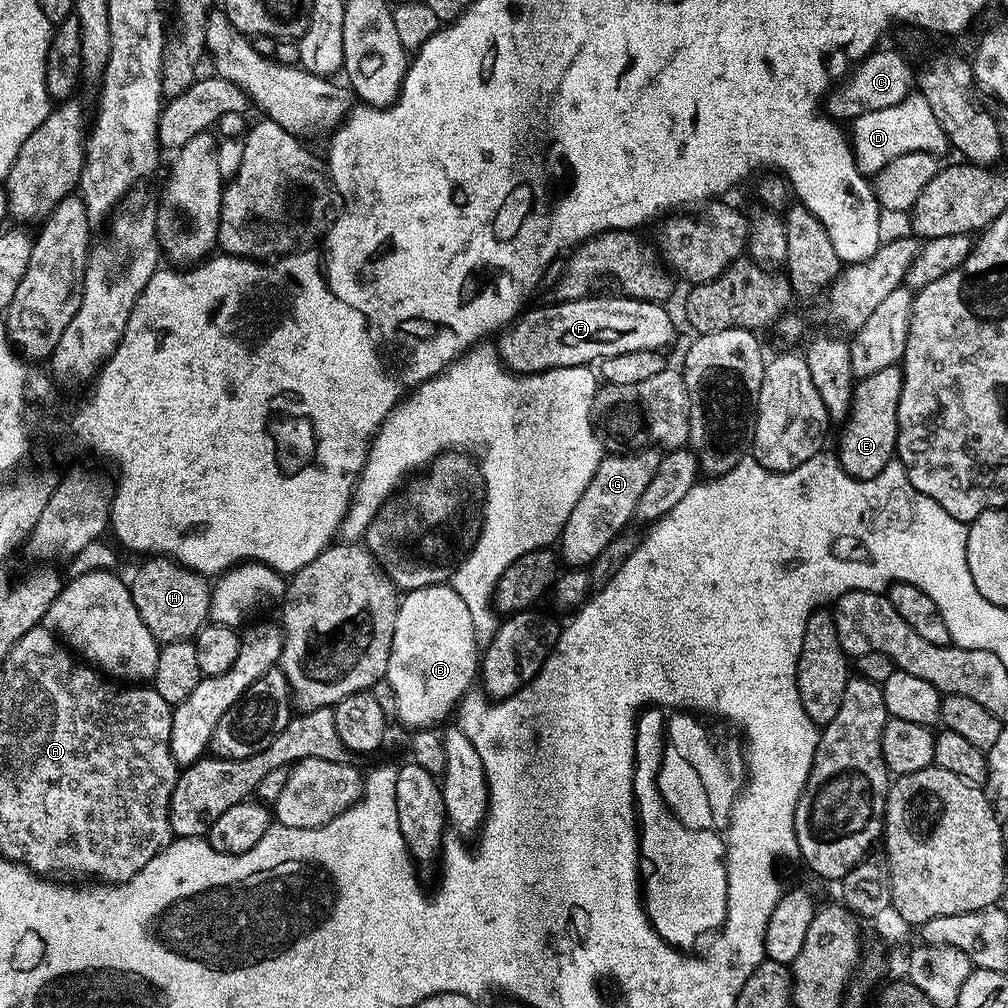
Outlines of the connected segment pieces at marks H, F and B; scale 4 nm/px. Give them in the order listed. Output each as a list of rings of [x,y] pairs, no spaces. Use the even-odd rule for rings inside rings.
[[[153,556],[130,579],[134,606],[142,614],[142,622],[161,645],[175,640],[192,640],[196,633],[209,623],[208,611],[212,605],[210,584],[192,568],[182,566],[167,556]]]
[[[593,294],[584,297],[582,300],[562,300],[559,302],[549,303],[547,306],[549,308],[536,308],[533,312],[525,311],[523,315],[515,321],[515,323],[503,329],[503,331],[499,333],[498,351],[500,353],[500,358],[510,371],[519,372],[521,374],[526,372],[545,372],[551,368],[569,368],[570,366],[578,366],[579,364],[592,366],[595,365],[595,360],[604,362],[611,357],[621,356],[622,354],[634,354],[635,352],[660,352],[673,340],[676,334],[674,322],[669,312],[664,308],[666,306],[662,305],[659,301],[634,300],[631,296],[621,296],[619,294]]]
[[[451,583],[431,584],[405,591],[400,596],[400,609],[398,610],[398,622],[394,622],[394,642],[390,646],[390,658],[388,659],[388,675],[386,679],[390,686],[394,686],[394,702],[396,703],[395,719],[401,720],[408,727],[408,730],[419,730],[421,728],[436,728],[443,725],[448,715],[457,711],[460,699],[464,697],[465,692],[469,691],[471,682],[474,680],[474,673],[478,668],[478,641],[476,639],[476,627],[474,622],[470,622],[470,610],[466,610],[466,602],[458,598],[458,594],[452,588]]]

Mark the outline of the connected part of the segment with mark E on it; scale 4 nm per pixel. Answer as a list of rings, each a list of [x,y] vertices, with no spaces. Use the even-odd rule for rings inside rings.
[[[897,365],[887,366],[869,376],[861,376],[852,389],[852,405],[847,420],[840,432],[840,453],[838,459],[845,477],[855,480],[869,480],[882,470],[896,456],[898,438],[898,398],[902,398],[904,369]]]

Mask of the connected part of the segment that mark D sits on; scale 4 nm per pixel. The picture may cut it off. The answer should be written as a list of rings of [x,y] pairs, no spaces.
[[[919,94],[907,96],[898,102],[898,106],[867,112],[851,121],[850,139],[858,170],[866,178],[876,177],[884,166],[907,152],[941,154],[950,148],[942,126],[938,126],[938,118],[934,118],[934,110],[930,110],[930,102],[926,102],[926,98]]]

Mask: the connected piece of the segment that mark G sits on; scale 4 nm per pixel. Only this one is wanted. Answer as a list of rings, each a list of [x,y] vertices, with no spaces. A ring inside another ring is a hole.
[[[655,447],[620,455],[624,456],[605,455],[601,459],[598,470],[594,470],[594,478],[590,478],[590,486],[582,490],[582,498],[574,502],[574,510],[570,510],[570,518],[566,518],[566,526],[560,531],[558,552],[569,569],[587,569],[617,534],[633,523],[638,498],[645,493],[661,458]]]

